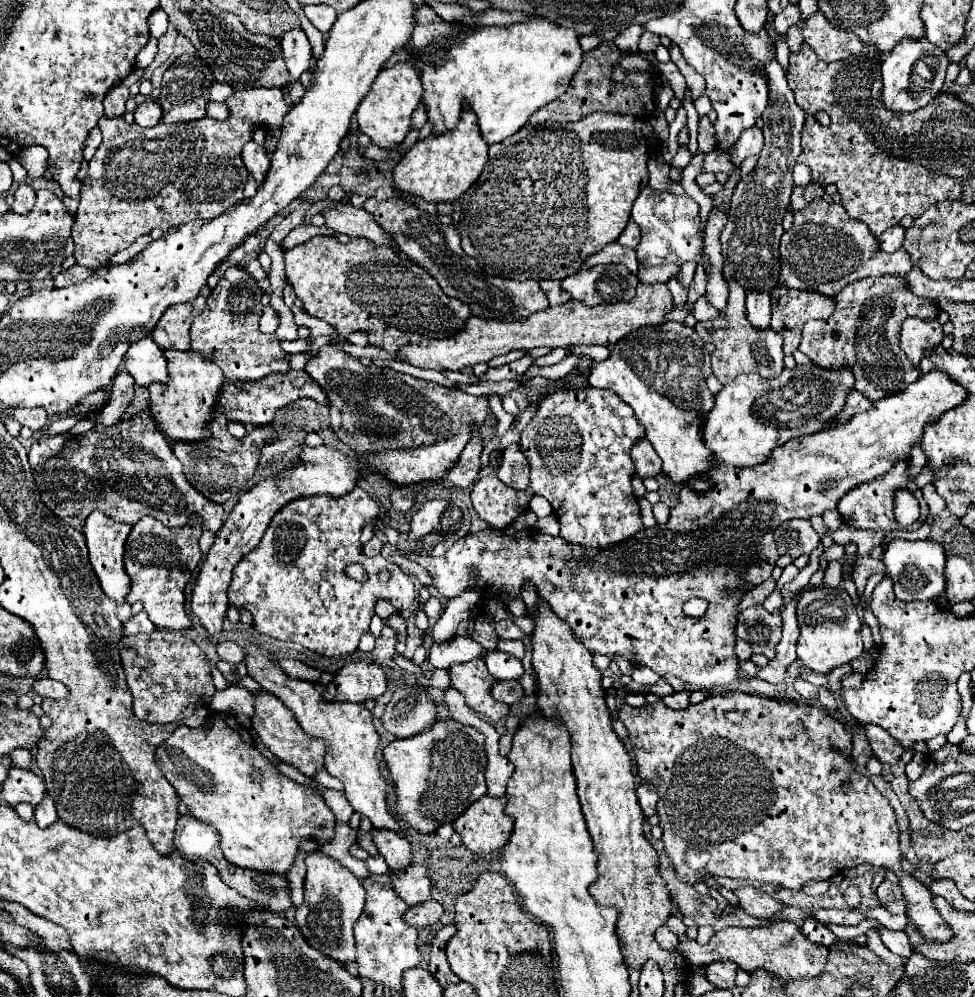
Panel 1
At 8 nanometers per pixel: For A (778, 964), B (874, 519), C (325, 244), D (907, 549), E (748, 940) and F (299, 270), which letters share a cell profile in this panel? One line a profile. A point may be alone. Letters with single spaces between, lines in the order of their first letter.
A E
B
C F
D

